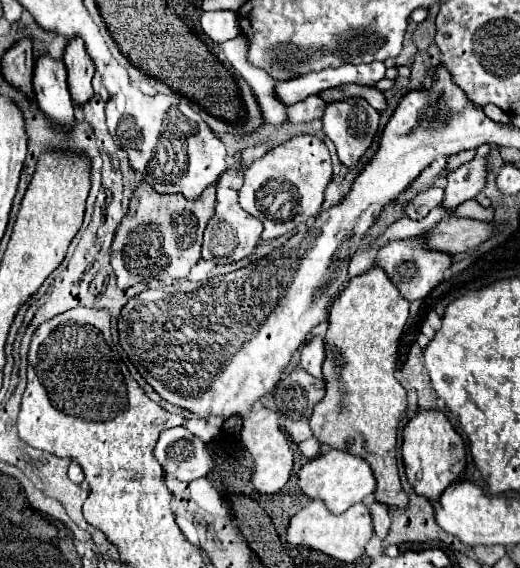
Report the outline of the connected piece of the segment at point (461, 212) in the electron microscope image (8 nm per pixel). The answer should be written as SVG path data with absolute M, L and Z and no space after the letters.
M471 199L471 201L465 201L461 207L457 207L457 211L453 211L453 215L485 221L485 219L491 219L491 217L493 217L493 209L491 209L491 207L485 209L485 207L481 207L475 199Z

